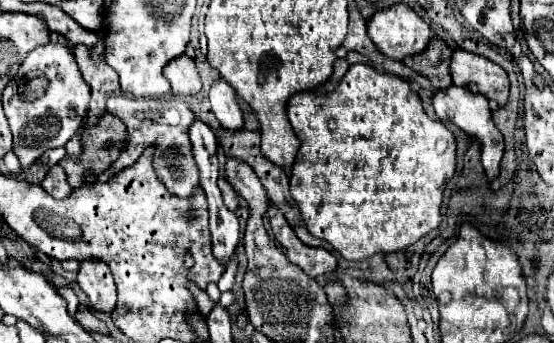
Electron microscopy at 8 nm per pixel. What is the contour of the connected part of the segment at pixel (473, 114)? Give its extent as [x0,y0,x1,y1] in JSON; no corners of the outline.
[433,85,505,181]

